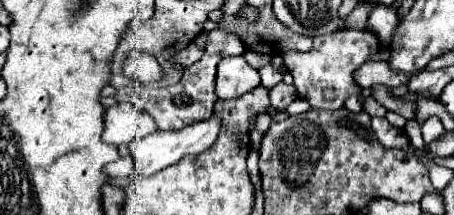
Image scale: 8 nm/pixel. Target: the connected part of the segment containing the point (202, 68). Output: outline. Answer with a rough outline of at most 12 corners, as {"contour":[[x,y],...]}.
{"contour":[[212,30],[204,56],[168,88],[126,86],[118,102],[148,100],[160,130],[214,114],[216,66],[244,52],[238,36]]}

